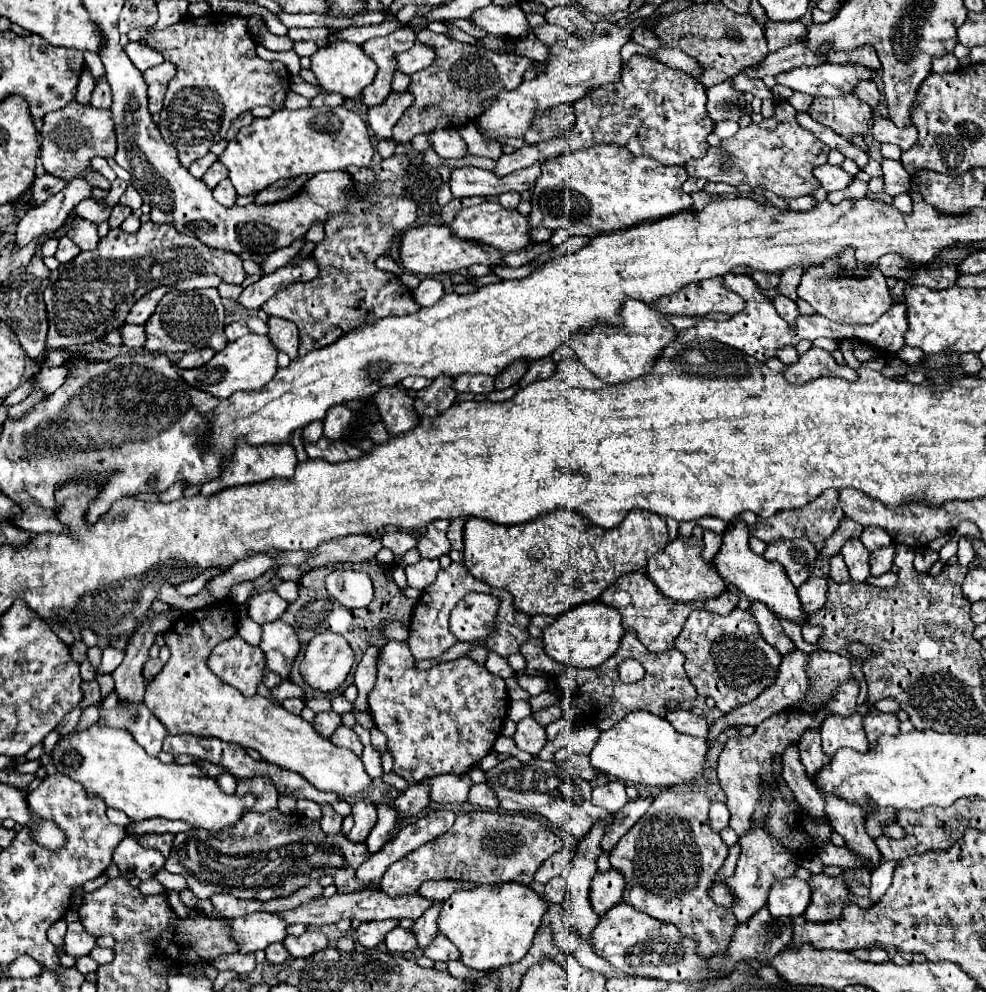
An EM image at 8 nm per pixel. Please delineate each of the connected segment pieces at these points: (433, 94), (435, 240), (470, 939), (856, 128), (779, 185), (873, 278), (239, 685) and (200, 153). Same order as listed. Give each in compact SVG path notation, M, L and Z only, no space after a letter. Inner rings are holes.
M423 28L417 34L421 44L435 50L435 64L419 70L411 76L409 90L415 102L399 118L393 128L393 140L399 144L409 144L417 134L429 134L439 128L461 128L475 122L475 118L485 110L483 102L495 98L503 90L515 90L523 82L525 70L533 66L533 60L515 54L497 54L487 48L457 42L447 34L435 34Z
M419 226L409 228L407 232L401 232L399 238L399 260L401 266L417 276L435 276L441 272L459 272L463 268L469 268L473 264L485 264L485 266L497 266L501 264L501 252L497 252L491 246L479 246L467 240L459 240L451 236L451 230L447 226Z
M515 882L479 886L475 890L453 892L443 902L437 926L439 932L457 946L465 966L475 970L493 970L515 964L527 954L545 910L547 902L527 886Z
M853 94L837 98L815 98L807 112L813 120L833 128L847 140L851 140L853 132L865 136L869 122L873 120L873 108L859 102Z
M777 102L773 118L763 120L761 124L739 128L739 132L731 138L725 138L721 146L709 148L703 158L685 164L687 174L693 178L707 178L709 182L727 182L733 186L749 184L751 188L765 188L785 200L811 194L821 186L815 180L813 170L827 162L831 148L827 148L827 144L821 140L815 140L815 136L811 136L811 132L805 128L799 128L799 124L795 124L795 116L797 110L789 102Z
M819 264L819 268L809 268L801 276L799 296L807 300L817 310L817 314L839 322L873 324L893 304L887 278L877 266L871 268L871 276L867 276L867 280L827 280L831 272L835 272L835 264Z
M235 634L213 650L209 656L209 668L225 684L251 698L265 680L267 660L263 660L263 650L259 646L251 646L239 634Z
M187 16L165 30L149 30L139 42L155 48L167 62L177 66L177 74L167 86L165 104L159 114L159 130L163 140L179 152L183 168L189 168L195 160L203 158L211 144L223 140L231 122L241 112L255 106L269 106L273 110L283 108L291 76L283 64L279 76L273 62L257 56L257 42L253 40L247 28L247 18L243 16Z

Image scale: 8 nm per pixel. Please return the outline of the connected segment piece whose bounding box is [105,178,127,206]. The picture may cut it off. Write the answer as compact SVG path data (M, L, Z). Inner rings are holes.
M115 178L115 180L111 182L111 188L109 188L109 196L107 196L107 200L105 200L105 206L115 206L115 204L119 202L119 196L125 192L125 188L127 188L127 184L125 184L123 180Z

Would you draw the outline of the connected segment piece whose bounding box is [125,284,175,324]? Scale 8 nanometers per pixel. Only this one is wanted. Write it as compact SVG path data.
M175 284L173 286L159 286L151 292L147 292L143 298L139 298L129 316L127 316L127 324L145 324L149 318L151 318L151 312L155 312L155 304L159 304L159 300L167 294L167 292L173 292L175 290Z

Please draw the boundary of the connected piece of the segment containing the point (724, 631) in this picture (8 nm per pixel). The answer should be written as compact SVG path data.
M739 608L731 610L727 616L707 610L691 612L675 646L685 654L685 672L699 696L713 698L721 714L753 702L775 682L781 662L781 654L761 638L753 616Z

